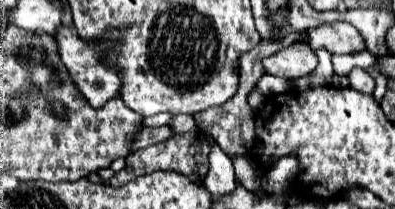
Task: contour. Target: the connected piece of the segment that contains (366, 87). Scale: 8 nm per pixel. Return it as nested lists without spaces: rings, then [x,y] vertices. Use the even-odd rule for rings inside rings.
[[[355,68],[349,74],[349,82],[351,82],[353,90],[359,90],[363,94],[373,94],[373,90],[375,90],[375,80],[361,68]]]

